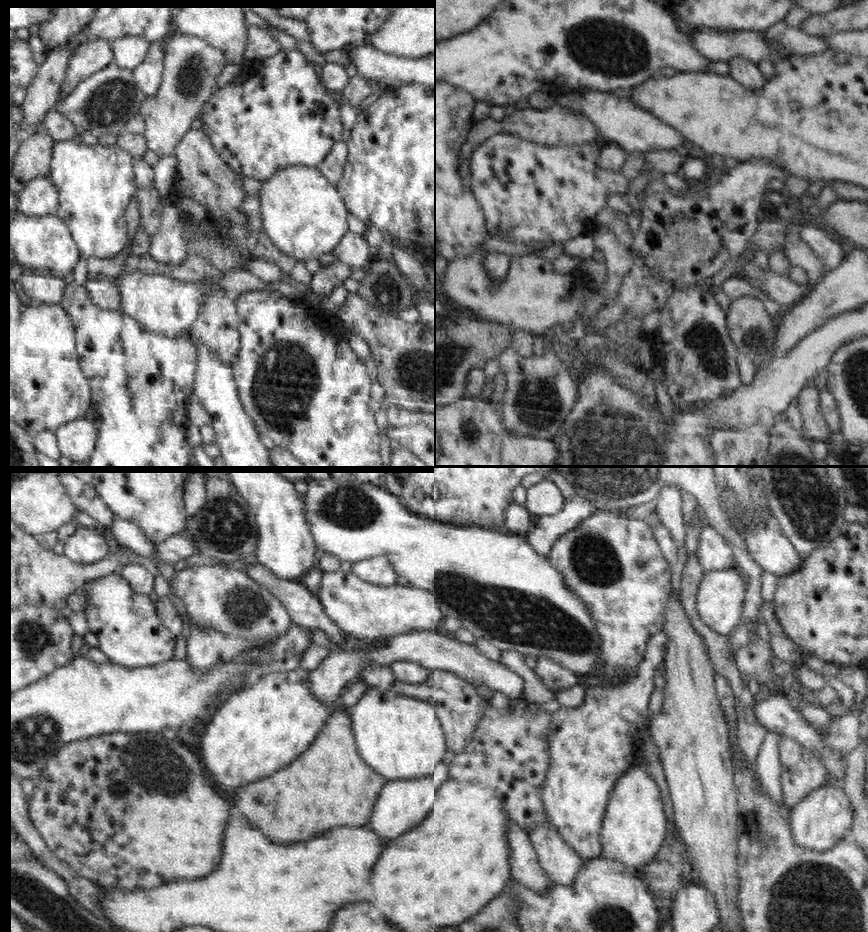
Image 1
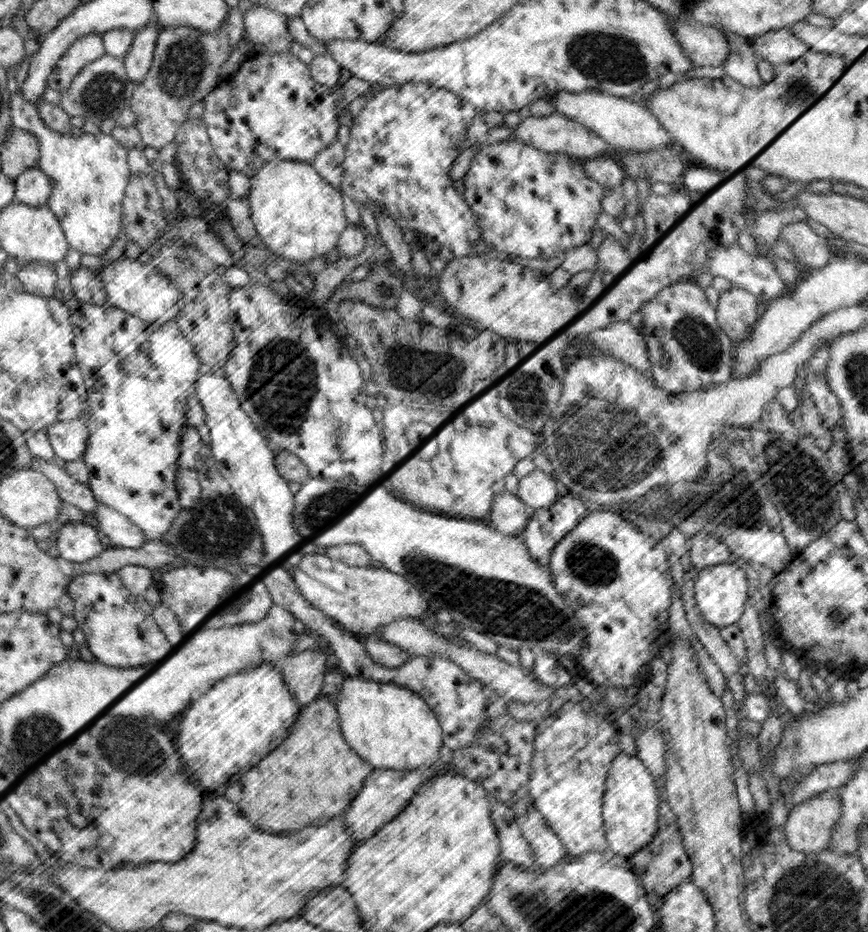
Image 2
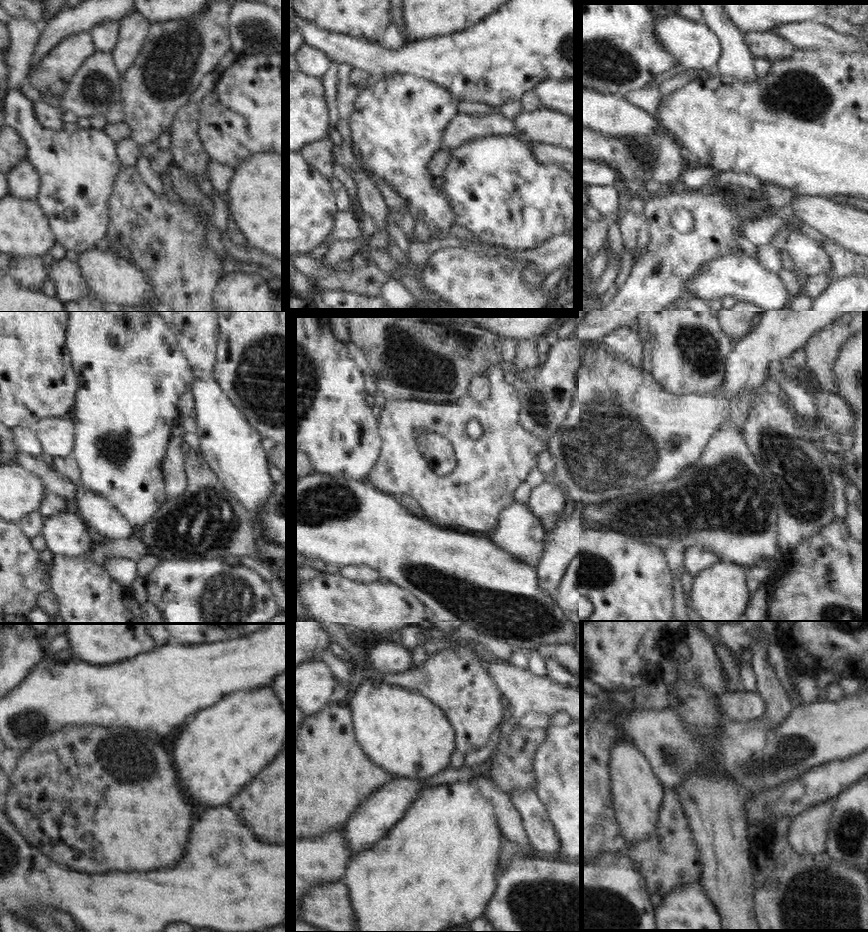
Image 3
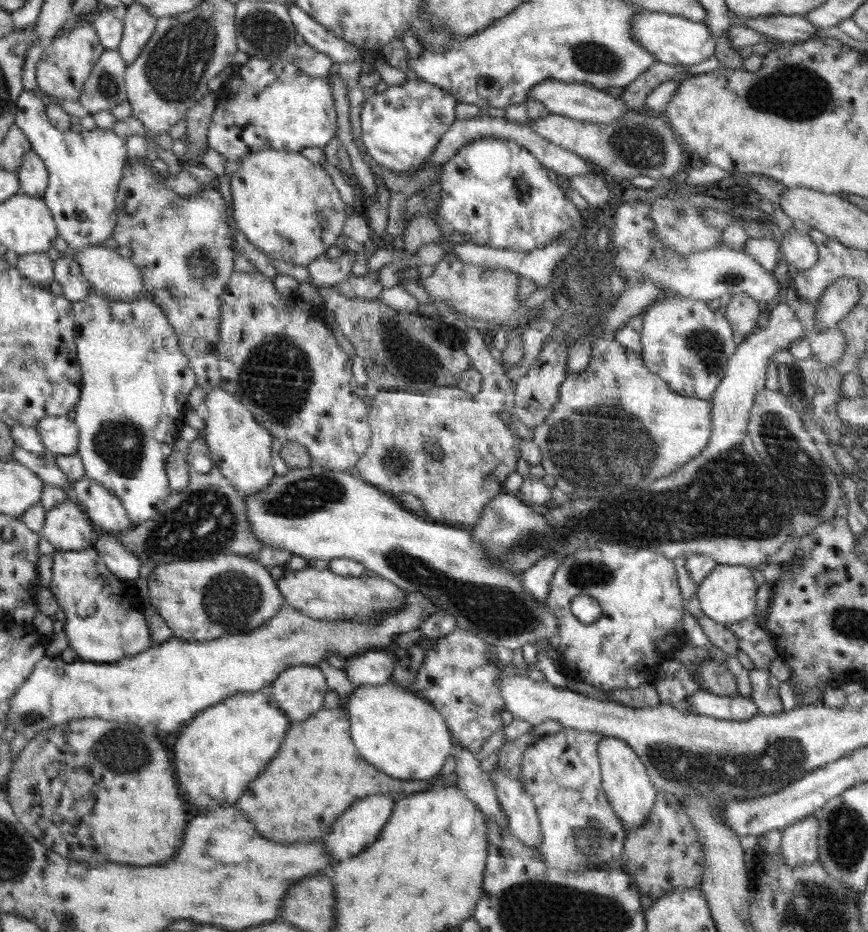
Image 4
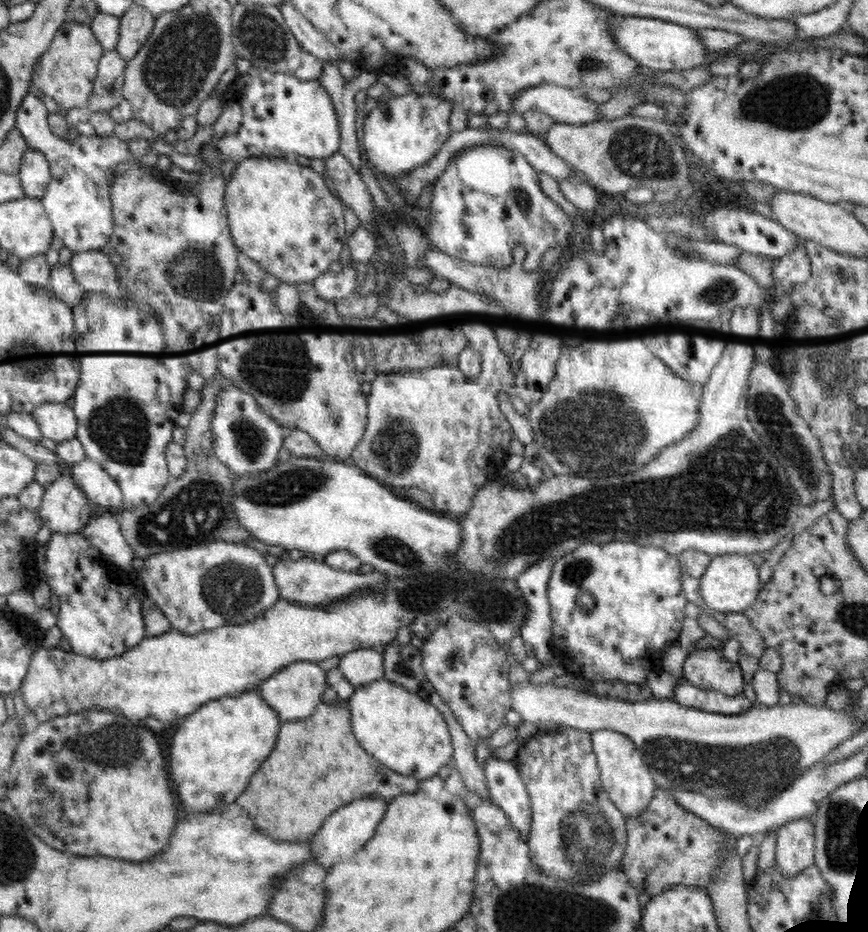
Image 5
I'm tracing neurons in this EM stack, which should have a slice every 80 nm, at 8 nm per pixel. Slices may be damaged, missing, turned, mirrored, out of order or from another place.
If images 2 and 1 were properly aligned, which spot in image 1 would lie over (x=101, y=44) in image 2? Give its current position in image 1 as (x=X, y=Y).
(x=109, y=50)

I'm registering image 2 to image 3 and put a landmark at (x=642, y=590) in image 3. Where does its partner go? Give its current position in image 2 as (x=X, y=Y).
(x=645, y=589)

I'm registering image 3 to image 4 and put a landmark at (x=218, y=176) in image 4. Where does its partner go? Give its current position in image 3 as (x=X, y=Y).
(x=210, y=176)

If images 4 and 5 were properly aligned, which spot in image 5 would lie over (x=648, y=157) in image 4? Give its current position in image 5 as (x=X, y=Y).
(x=648, y=166)

